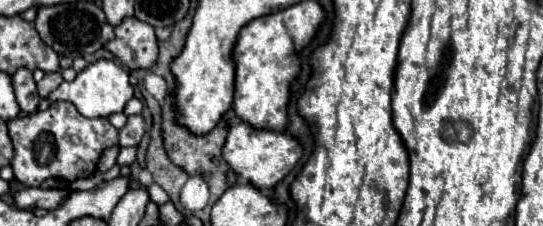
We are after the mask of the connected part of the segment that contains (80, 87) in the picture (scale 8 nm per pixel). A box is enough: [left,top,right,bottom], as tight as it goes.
[46,58,134,118]

